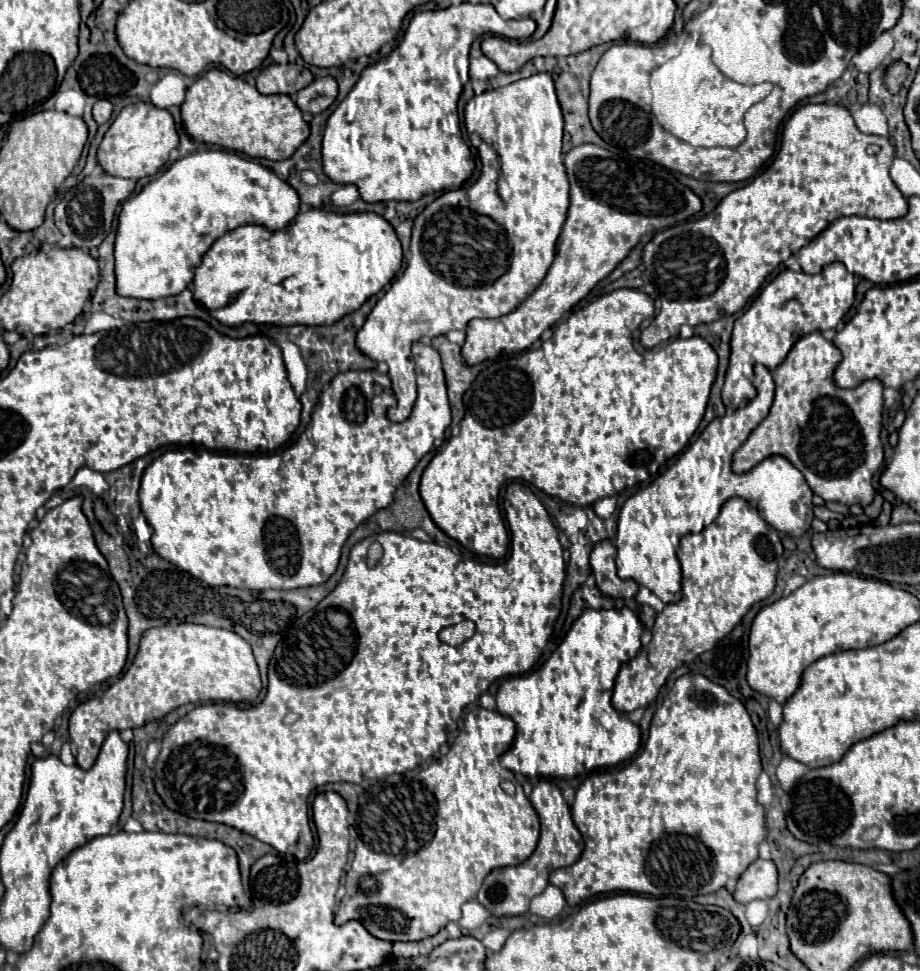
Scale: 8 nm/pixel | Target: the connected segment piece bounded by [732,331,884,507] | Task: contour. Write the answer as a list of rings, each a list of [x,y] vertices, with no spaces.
[[[820,331],[796,341],[786,359],[772,369],[776,383],[774,403],[768,417],[734,453],[734,473],[744,473],[770,455],[784,455],[804,473],[810,489],[824,501],[860,507],[872,503],[876,491],[870,477],[874,477],[884,461],[880,441],[884,387],[876,379],[864,381],[856,389],[838,387],[834,383],[834,369],[840,359],[840,349],[826,341]]]

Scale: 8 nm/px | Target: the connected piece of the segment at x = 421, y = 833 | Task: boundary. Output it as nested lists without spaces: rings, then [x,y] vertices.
[[[476,705],[474,709],[470,709],[470,713],[464,719],[464,727],[460,729],[454,745],[450,747],[450,751],[440,757],[438,761],[432,761],[428,767],[424,769],[414,769],[414,771],[406,771],[402,777],[388,777],[384,781],[376,781],[372,785],[368,785],[364,789],[364,793],[360,795],[360,807],[358,807],[358,849],[354,853],[354,861],[352,861],[352,869],[346,875],[346,895],[342,897],[342,903],[336,911],[336,925],[342,925],[350,919],[360,921],[374,937],[384,939],[384,941],[420,941],[424,937],[432,937],[436,935],[442,927],[446,927],[450,921],[458,921],[462,917],[460,907],[474,899],[484,877],[498,867],[508,867],[508,865],[520,865],[522,861],[526,861],[532,851],[536,849],[538,837],[540,837],[540,821],[538,815],[530,803],[530,799],[524,795],[522,785],[515,779],[515,775],[510,770],[502,767],[500,764],[500,755],[512,745],[516,735],[516,725],[510,717],[500,715],[498,711],[488,711],[480,705]]]

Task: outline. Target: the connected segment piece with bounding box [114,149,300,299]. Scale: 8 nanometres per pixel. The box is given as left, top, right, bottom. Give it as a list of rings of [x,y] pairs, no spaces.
[[[214,149],[190,153],[174,161],[158,179],[150,181],[138,195],[122,205],[116,233],[116,291],[124,297],[162,299],[178,295],[192,285],[194,269],[202,263],[204,253],[224,233],[242,225],[264,225],[270,231],[284,229],[300,211],[298,193],[276,173],[260,163],[248,161],[235,152]]]

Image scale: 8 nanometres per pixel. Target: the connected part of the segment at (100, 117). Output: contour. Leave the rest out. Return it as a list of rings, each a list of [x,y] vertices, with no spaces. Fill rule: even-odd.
[[[106,99],[98,101],[94,105],[94,119],[96,119],[96,123],[106,123],[110,119],[110,115],[112,115],[112,109],[114,109],[114,105],[110,101],[106,101]]]

